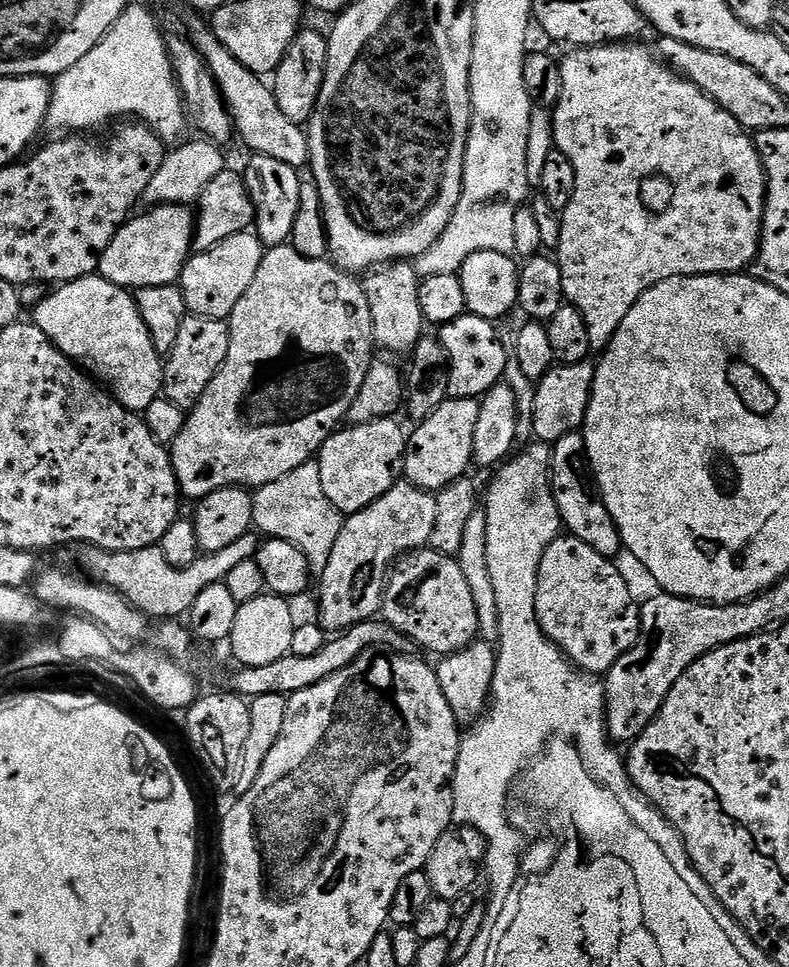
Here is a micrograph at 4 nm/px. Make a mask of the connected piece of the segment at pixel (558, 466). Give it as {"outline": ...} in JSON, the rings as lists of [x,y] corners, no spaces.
{"outline":[[[577,430],[563,434],[551,445],[552,462],[548,473],[548,485],[552,487],[552,497],[558,506],[561,525],[586,546],[598,550],[598,554],[616,558],[622,552],[618,526],[614,526],[614,518],[610,518],[610,510],[606,510],[600,489],[586,467],[584,450],[584,433]]]}

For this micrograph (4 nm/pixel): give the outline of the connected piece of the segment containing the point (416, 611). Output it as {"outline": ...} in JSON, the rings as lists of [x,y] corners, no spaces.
{"outline":[[[429,546],[405,552],[392,565],[384,581],[380,612],[385,624],[409,636],[417,649],[425,648],[436,658],[454,654],[479,637],[478,612],[459,559]]]}

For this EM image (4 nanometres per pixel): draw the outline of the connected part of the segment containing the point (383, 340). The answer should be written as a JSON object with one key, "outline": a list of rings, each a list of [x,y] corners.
{"outline":[[[394,259],[388,264],[377,264],[363,277],[366,302],[370,302],[372,315],[372,339],[377,349],[389,348],[392,352],[408,354],[425,335],[426,321],[418,302],[421,279],[415,263]]]}

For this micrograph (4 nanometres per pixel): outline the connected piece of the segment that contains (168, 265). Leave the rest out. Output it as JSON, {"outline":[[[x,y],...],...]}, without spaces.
{"outline":[[[158,204],[144,211],[148,212],[133,215],[116,231],[100,259],[98,275],[119,288],[135,290],[177,283],[185,262],[194,252],[192,237],[196,235],[196,217],[191,207]]]}

